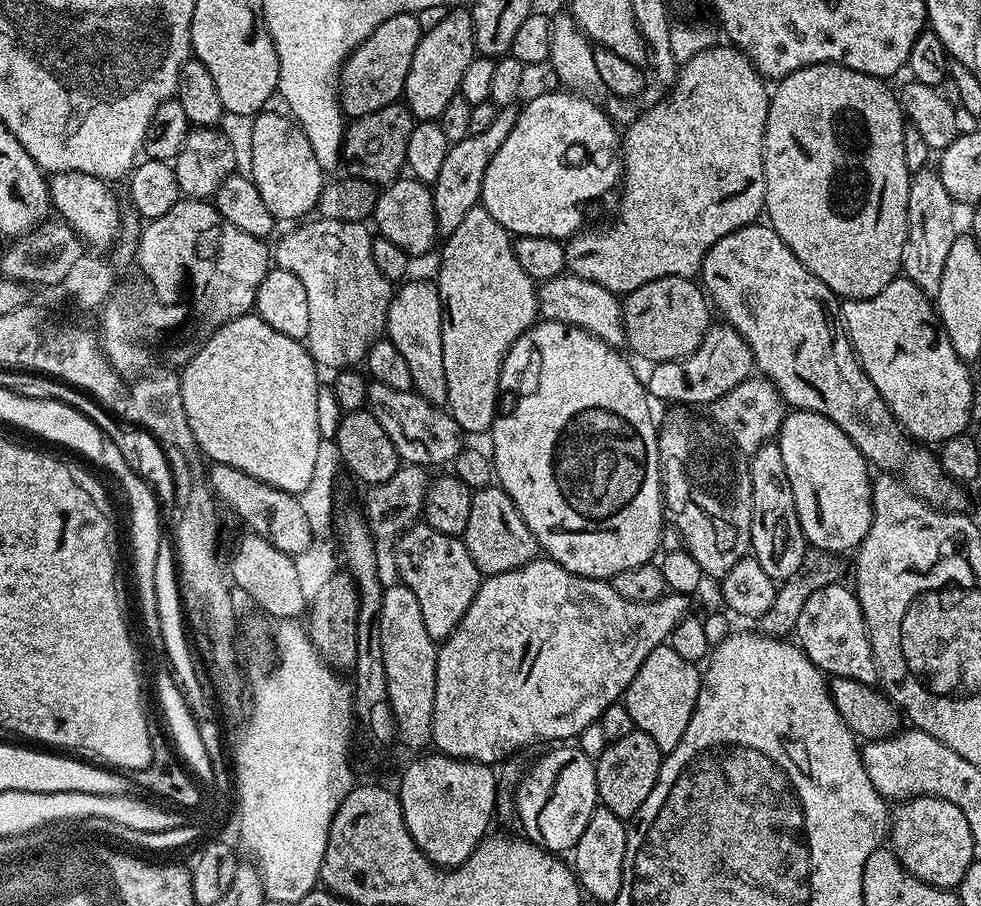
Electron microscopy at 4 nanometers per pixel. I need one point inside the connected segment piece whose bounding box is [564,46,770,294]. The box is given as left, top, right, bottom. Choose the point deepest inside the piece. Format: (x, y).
(693, 165)

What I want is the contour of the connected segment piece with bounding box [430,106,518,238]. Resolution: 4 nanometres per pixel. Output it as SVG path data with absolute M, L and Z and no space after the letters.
M515 107L499 109L492 125L487 130L482 130L482 134L469 134L462 142L449 147L446 162L442 162L438 178L430 185L436 211L436 230L441 237L447 238L450 234L454 234L462 218L466 218L466 214L470 214L470 210L480 204L482 178L486 178L486 166L490 166L490 158L498 154L502 142L506 142L510 130L514 130L517 115Z

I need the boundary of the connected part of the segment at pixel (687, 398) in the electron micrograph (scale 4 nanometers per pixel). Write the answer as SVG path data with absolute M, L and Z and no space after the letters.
M716 322L711 325L701 345L683 360L672 360L651 365L652 373L646 376L646 391L653 401L669 400L672 404L704 404L704 406L710 406L718 398L722 398L727 392L734 390L734 386L738 386L753 375L754 361L750 346L744 341L742 334L738 334L738 330L731 324L719 323Z

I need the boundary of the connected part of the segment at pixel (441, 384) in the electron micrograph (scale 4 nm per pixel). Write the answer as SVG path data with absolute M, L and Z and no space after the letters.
M408 278L393 291L388 307L386 338L398 346L398 354L406 358L412 375L412 387L426 402L447 405L446 378L442 370L442 310L444 301L435 283Z

